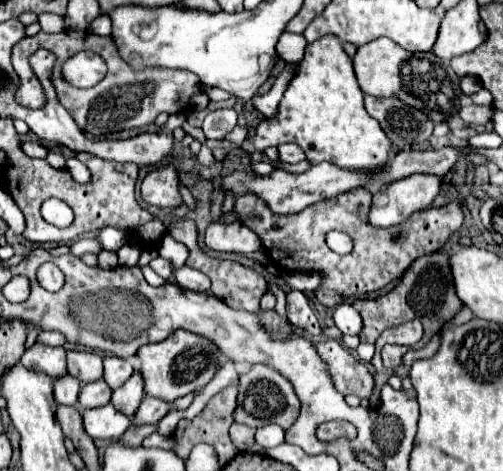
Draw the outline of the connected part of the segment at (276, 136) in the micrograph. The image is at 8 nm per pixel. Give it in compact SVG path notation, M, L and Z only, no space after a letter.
M324 34L322 38L306 46L306 54L298 62L298 70L280 100L278 116L274 120L262 120L250 142L255 150L260 152L264 152L268 147L277 147L284 142L296 142L306 152L306 158L312 164L328 160L340 168L356 168L356 170L372 170L384 166L390 158L390 148L392 148L380 124L364 110L364 94L356 82L352 58L344 52L340 38L336 38L334 34Z

